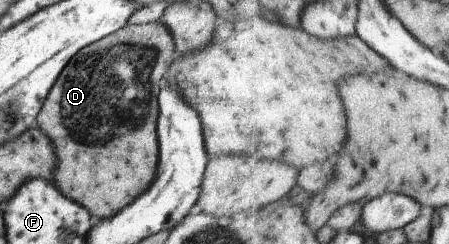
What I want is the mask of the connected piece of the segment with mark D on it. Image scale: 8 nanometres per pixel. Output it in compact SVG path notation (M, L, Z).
M158 21L143 25L127 24L77 52L70 58L66 68L50 89L50 94L38 114L38 126L54 142L58 154L60 164L56 170L56 180L60 182L59 191L66 198L87 208L95 221L114 216L126 208L140 194L146 192L154 180L159 160L159 142L156 134L156 120L159 115L158 94L163 87L169 65L177 55L175 40L164 24Z

